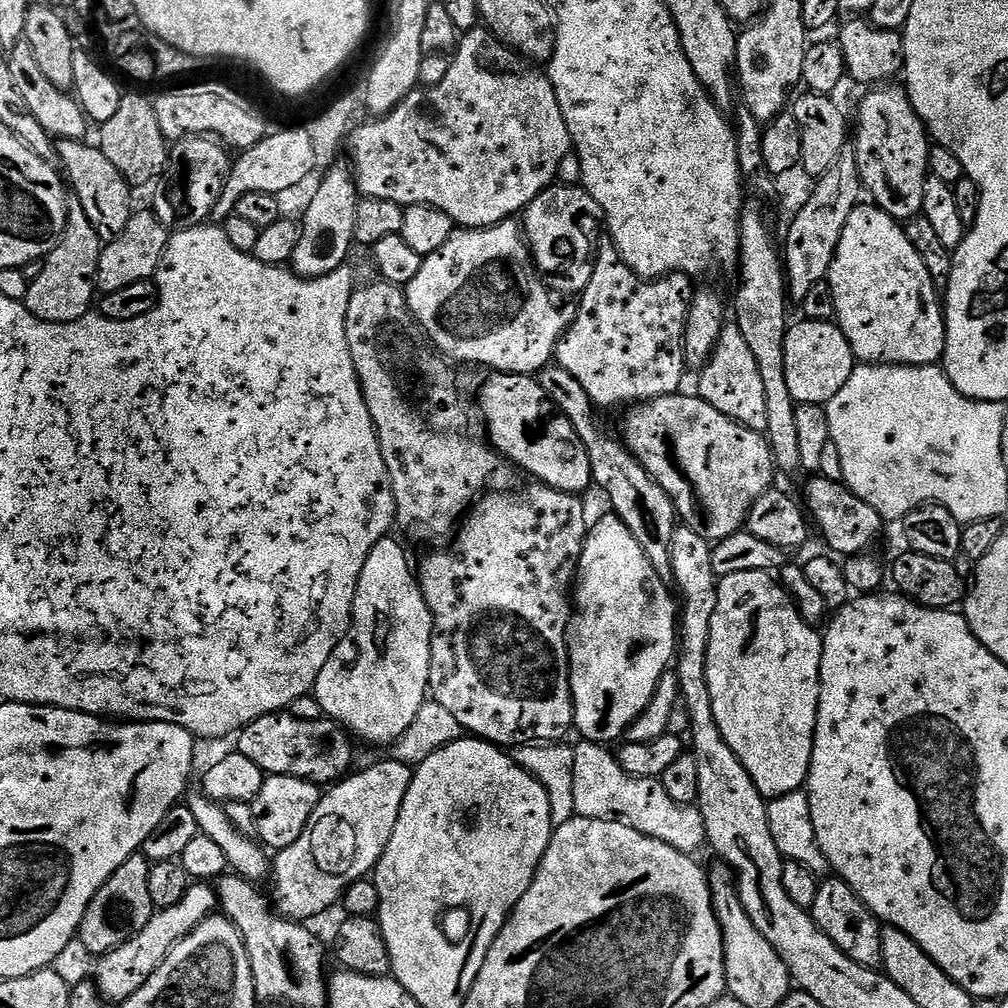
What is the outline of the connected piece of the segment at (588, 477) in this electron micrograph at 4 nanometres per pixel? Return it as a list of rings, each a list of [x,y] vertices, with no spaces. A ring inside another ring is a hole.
[[[497,372],[489,375],[489,380],[480,388],[480,412],[484,415],[484,424],[488,427],[487,439],[505,461],[513,460],[524,472],[532,475],[533,481],[550,486],[554,490],[562,490],[573,494],[584,494],[594,481],[590,470],[590,457],[586,454],[586,446],[582,446],[582,438],[578,438],[578,430],[560,413],[552,403],[552,397],[542,390],[539,379],[535,375],[519,376],[513,372]]]

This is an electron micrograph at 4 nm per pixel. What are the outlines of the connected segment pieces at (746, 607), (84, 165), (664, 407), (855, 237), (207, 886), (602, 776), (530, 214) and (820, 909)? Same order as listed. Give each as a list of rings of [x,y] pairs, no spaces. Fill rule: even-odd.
[[[767,572],[730,574],[719,581],[716,593],[718,602],[710,622],[706,678],[718,730],[742,766],[746,766],[754,786],[763,796],[775,798],[801,791],[808,782],[814,750],[824,649],[821,633],[802,619],[791,596],[784,591],[775,575]]]
[[[56,140],[56,158],[71,195],[82,202],[82,210],[86,210],[86,218],[90,218],[90,226],[94,226],[101,242],[107,242],[118,238],[118,234],[126,230],[126,222],[130,222],[134,211],[133,189],[127,178],[118,174],[118,169],[110,163],[110,158],[102,154],[99,146],[88,143],[84,140]]]
[[[684,395],[659,396],[631,405],[622,443],[666,490],[683,527],[715,542],[741,531],[756,499],[773,487],[772,451],[761,433],[731,420],[699,395]]]
[[[871,202],[857,204],[850,218],[846,218],[827,282],[834,294],[835,323],[846,334],[857,361],[865,364],[941,363],[946,342],[942,300],[922,258],[918,258],[918,250],[910,246],[910,238],[906,238],[901,221]]]
[[[196,882],[189,886],[178,906],[153,911],[150,922],[146,922],[146,930],[99,957],[97,964],[100,965],[96,968],[94,983],[105,1000],[116,1006],[123,1005],[125,1000],[131,998],[142,986],[146,986],[150,974],[158,970],[170,949],[182,938],[189,936],[206,917],[213,915],[217,908],[215,887],[208,882]]]
[[[580,742],[575,745],[574,754],[574,806],[577,816],[594,818],[595,820],[620,820],[626,826],[654,838],[658,842],[666,842],[666,846],[674,846],[674,850],[696,854],[700,844],[702,848],[702,836],[698,829],[701,827],[699,807],[690,804],[679,804],[666,794],[666,790],[659,779],[638,778],[626,774],[622,766],[616,761],[615,755],[603,744]]]
[[[583,186],[545,188],[524,209],[522,231],[535,267],[547,277],[551,287],[557,293],[583,292],[590,282],[598,241],[602,236],[602,213],[588,191]]]
[[[828,878],[821,883],[812,907],[810,909],[812,921],[854,962],[858,962],[864,968],[879,969],[882,965],[882,931],[881,921],[873,916],[872,911],[861,902],[858,894],[850,890],[850,886],[842,879]]]

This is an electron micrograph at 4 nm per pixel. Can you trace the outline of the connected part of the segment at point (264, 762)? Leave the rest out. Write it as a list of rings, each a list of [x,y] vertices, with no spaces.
[[[288,710],[271,712],[240,729],[235,740],[235,751],[246,754],[254,766],[270,776],[293,776],[311,784],[331,786],[349,775],[353,767],[353,737],[335,720],[327,718],[299,720]]]

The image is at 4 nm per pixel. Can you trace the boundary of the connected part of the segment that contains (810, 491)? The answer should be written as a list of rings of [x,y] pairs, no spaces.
[[[813,475],[812,480],[804,488],[802,504],[810,517],[811,523],[820,527],[820,532],[824,535],[824,540],[833,548],[831,551],[837,557],[847,558],[867,553],[868,548],[876,540],[876,535],[880,532],[882,521],[874,506],[858,494],[849,490],[848,485],[838,480],[827,480],[825,476]]]

